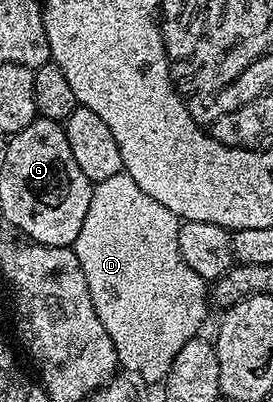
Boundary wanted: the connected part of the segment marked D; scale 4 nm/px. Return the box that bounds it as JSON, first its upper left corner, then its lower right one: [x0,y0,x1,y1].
[72,173,207,384]

